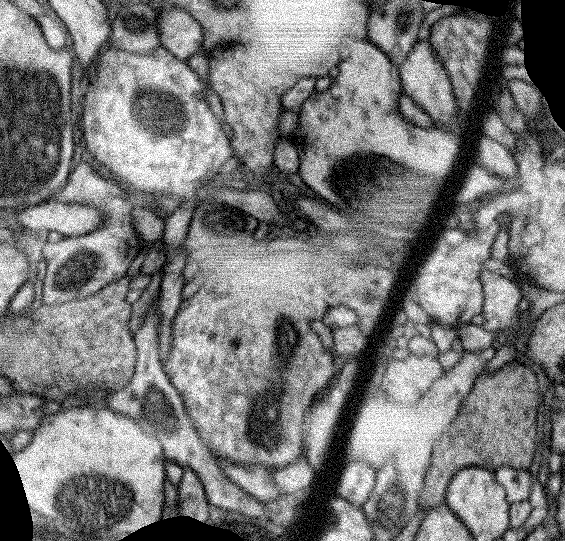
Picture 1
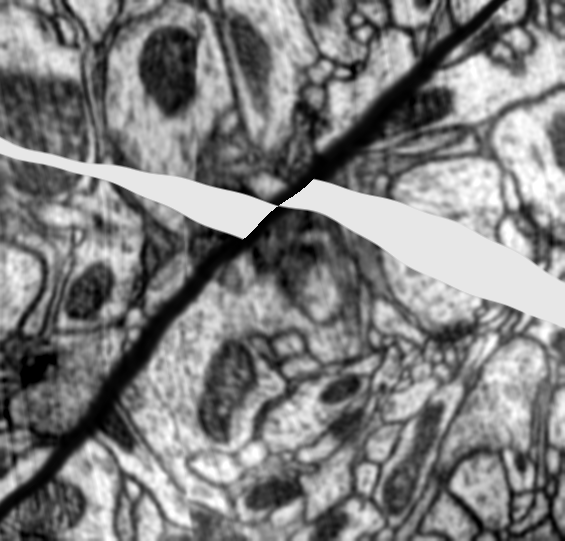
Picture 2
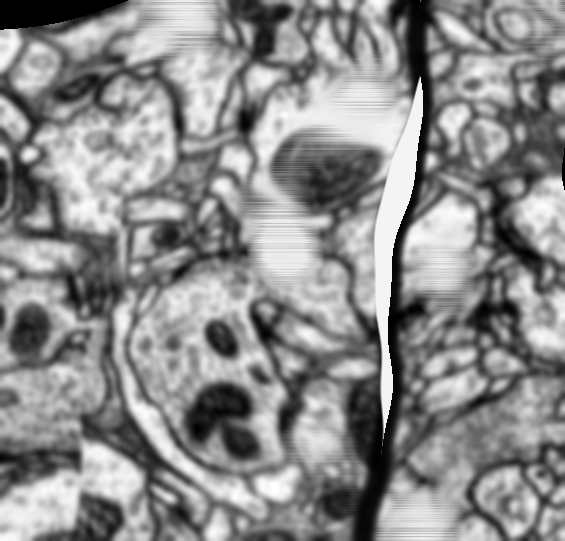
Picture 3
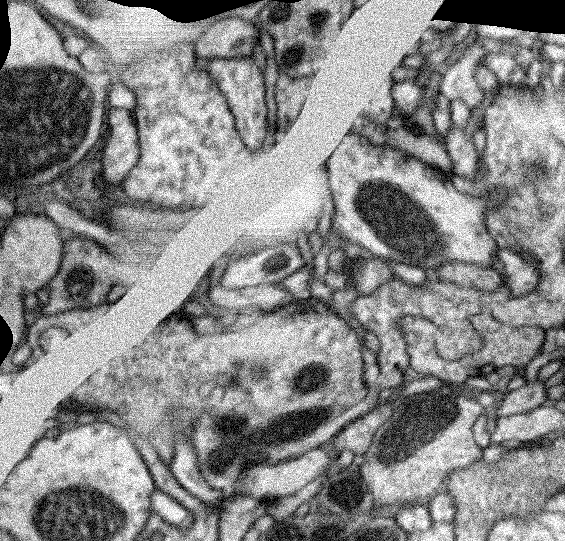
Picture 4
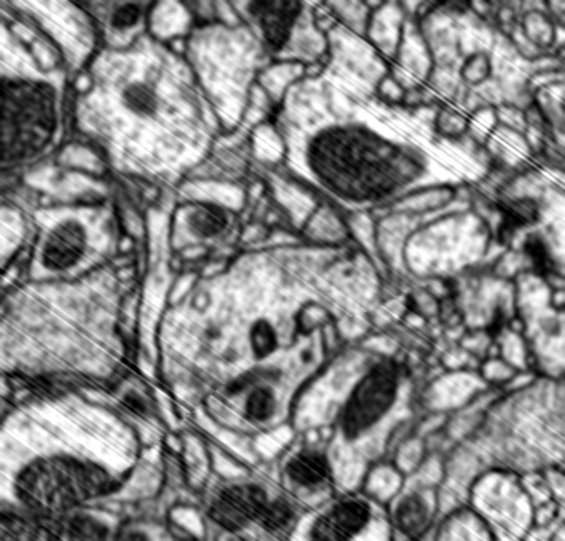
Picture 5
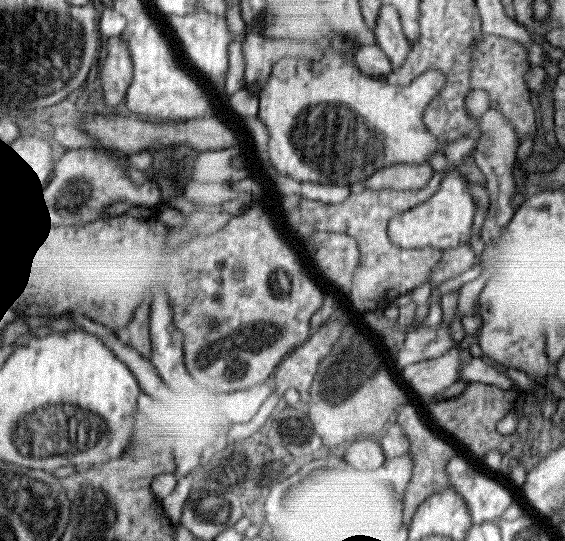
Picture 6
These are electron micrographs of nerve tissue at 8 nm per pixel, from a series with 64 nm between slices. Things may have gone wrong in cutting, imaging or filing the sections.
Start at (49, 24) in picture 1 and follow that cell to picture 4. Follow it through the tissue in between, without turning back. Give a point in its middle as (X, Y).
(91, 60)

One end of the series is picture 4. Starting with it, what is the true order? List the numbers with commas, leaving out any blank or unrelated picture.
4, 6, 3, 5, 1, 2

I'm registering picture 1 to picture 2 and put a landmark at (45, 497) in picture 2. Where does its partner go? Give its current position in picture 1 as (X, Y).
(97, 498)

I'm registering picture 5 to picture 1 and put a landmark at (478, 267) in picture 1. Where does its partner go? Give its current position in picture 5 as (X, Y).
(503, 264)

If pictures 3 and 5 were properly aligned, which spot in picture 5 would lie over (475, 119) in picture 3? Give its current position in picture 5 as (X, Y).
(499, 128)

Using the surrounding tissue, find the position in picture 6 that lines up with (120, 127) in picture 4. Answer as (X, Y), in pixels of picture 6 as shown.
(116, 49)

